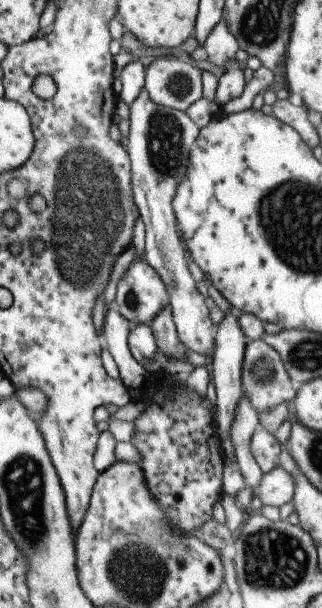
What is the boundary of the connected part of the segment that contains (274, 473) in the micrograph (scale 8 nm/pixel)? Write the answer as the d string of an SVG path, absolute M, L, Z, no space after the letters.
M276 467L261 476L260 486L252 494L260 500L262 506L278 507L290 502L294 485L293 476L282 467Z

